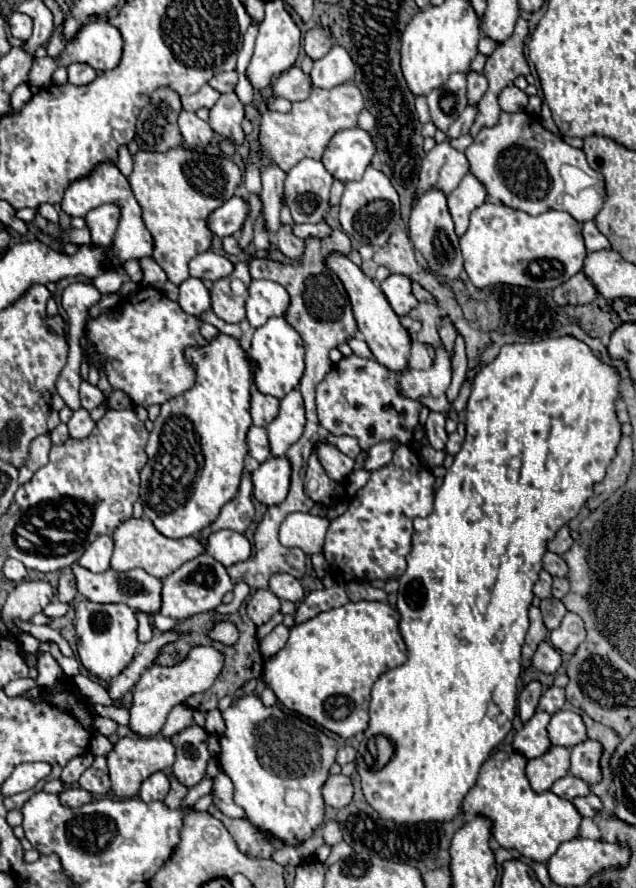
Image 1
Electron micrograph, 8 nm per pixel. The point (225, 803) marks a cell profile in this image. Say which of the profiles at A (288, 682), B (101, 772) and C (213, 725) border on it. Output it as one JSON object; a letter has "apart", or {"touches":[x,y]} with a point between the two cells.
{"A":"apart","B":"apart","C":"apart"}

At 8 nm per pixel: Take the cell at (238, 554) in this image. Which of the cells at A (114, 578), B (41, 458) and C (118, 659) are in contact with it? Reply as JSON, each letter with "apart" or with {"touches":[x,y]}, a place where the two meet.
{"A":"apart","B":"apart","C":"apart"}

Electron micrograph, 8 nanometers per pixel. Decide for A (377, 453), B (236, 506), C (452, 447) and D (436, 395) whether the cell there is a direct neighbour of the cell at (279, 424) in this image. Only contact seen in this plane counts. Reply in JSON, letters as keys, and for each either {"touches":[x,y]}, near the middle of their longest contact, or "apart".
{"A":"apart","B":"apart","C":"apart","D":"apart"}

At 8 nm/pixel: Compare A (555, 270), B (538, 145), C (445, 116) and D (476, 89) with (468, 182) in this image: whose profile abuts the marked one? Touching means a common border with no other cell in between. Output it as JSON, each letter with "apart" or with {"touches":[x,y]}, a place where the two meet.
{"A":{"touches":[470,215]},"B":{"touches":[480,182]},"C":"apart","D":"apart"}

